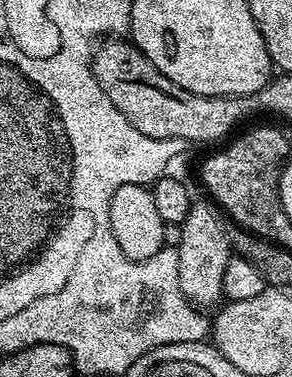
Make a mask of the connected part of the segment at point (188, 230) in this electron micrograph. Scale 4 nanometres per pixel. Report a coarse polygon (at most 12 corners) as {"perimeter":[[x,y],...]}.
{"perimeter":[[194,199],[181,224],[179,287],[222,303],[231,255],[222,213]]}

